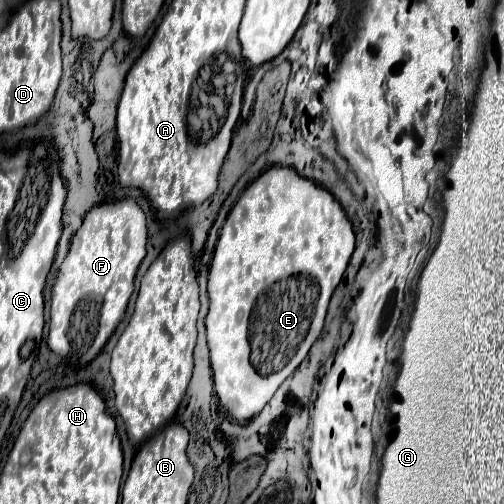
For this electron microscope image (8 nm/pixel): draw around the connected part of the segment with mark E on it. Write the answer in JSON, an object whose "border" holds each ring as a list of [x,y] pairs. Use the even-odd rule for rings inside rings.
{"border":[[[274,165],[244,189],[226,217],[208,273],[210,311],[206,315],[206,337],[212,379],[220,405],[232,419],[244,423],[258,415],[282,381],[308,355],[322,331],[330,297],[348,267],[352,251],[354,231],[340,203],[324,187],[300,177],[292,167]]]}

